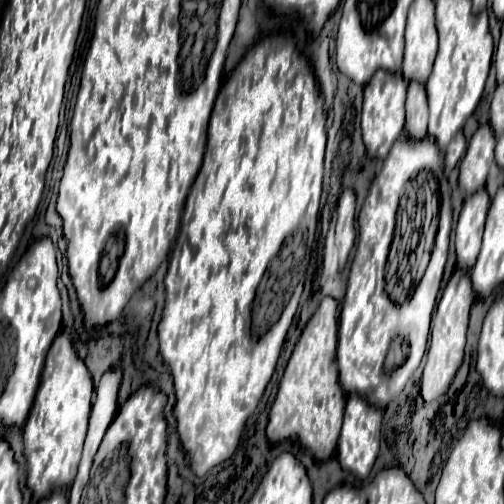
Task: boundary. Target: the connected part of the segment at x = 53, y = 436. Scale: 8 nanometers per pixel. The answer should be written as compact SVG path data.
M60 331L48 349L40 387L22 433L24 457L28 463L28 487L32 489L34 499L46 497L52 489L66 489L72 485L86 437L92 389L94 383L84 361L76 355L70 337Z

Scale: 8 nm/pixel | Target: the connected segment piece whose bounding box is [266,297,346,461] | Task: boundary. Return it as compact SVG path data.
M324 297L312 319L306 323L300 341L296 343L290 355L266 427L266 435L272 443L278 443L294 435L320 461L328 459L336 449L346 405L346 393L338 383L336 341L338 341L338 301L332 297Z

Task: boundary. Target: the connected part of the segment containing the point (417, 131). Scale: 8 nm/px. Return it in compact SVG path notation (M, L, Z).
M410 81L406 97L406 133L412 139L426 137L426 123L428 123L426 89L422 83Z

